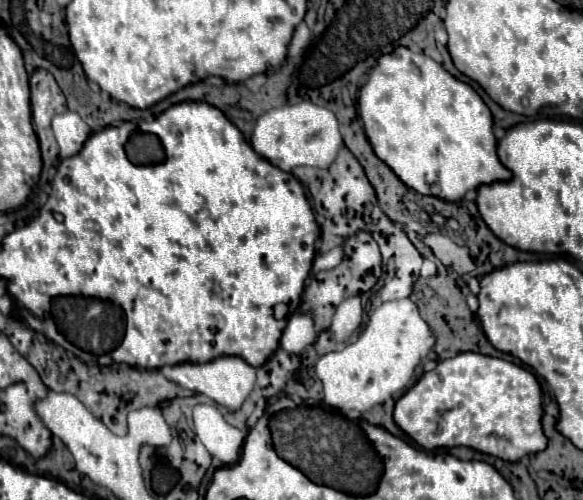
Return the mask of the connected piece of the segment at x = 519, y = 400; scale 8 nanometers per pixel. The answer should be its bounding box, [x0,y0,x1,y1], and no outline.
[394,352,548,462]

